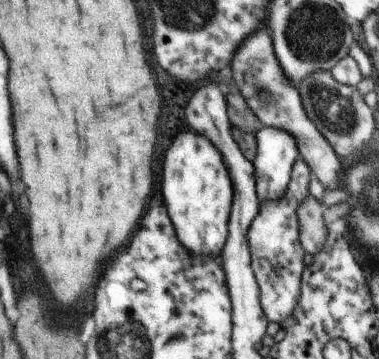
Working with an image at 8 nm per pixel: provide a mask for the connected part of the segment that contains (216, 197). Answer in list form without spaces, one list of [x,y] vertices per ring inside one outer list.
[[[184,130],[174,136],[162,158],[160,170],[162,202],[167,212],[172,212],[171,224],[176,228],[176,240],[190,256],[201,256],[204,260],[216,258],[227,240],[227,224],[234,199],[227,166],[220,152],[202,134]]]

